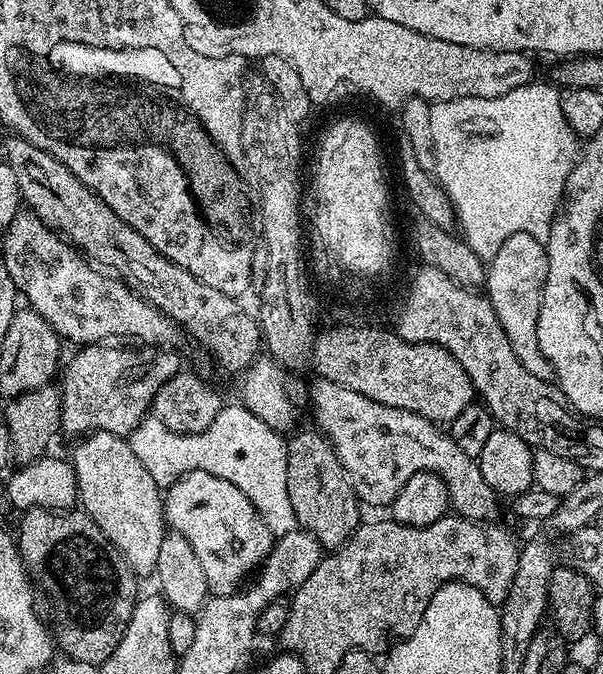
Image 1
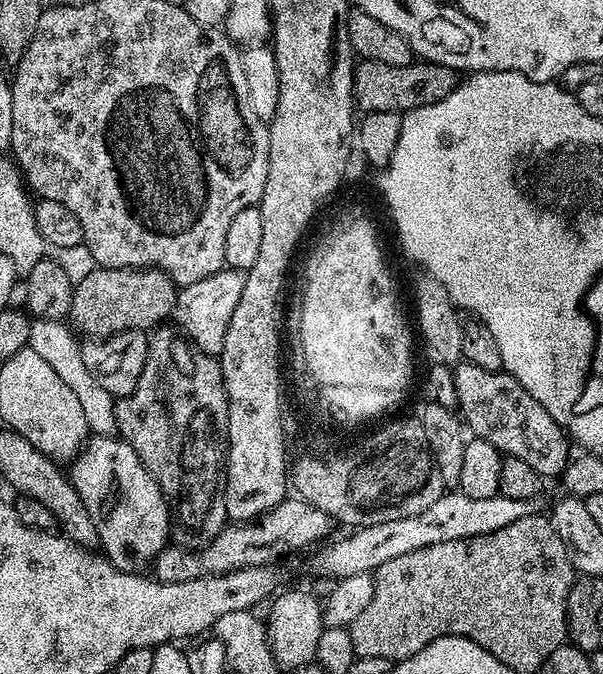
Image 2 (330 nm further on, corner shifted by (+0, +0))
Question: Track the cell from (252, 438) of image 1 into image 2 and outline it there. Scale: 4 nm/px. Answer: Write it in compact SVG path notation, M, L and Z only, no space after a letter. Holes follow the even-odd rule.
M32 320L27 347L32 348L34 354L40 355L54 369L54 374L58 374L58 378L62 378L62 382L66 382L66 386L74 390L74 395L86 414L89 429L98 436L116 436L116 400L109 392L102 390L94 374L90 374L82 358L80 345L77 333L67 323L59 320Z

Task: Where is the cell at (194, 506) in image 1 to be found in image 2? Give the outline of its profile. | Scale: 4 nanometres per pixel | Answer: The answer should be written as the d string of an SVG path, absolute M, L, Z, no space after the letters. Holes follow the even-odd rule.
M93 435L71 461L70 479L98 530L103 555L115 568L124 568L127 560L132 559L152 562L169 546L168 531L174 528L170 501L125 440Z

